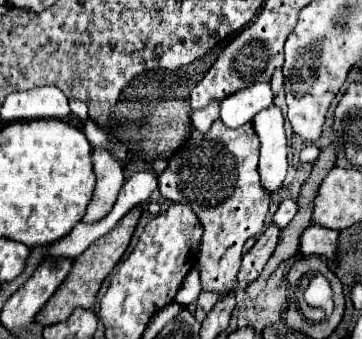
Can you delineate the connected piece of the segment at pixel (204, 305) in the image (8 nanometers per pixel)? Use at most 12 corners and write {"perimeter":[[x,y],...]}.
{"perimeter":[[202,292],[194,314],[198,322],[214,308],[218,294]]}

